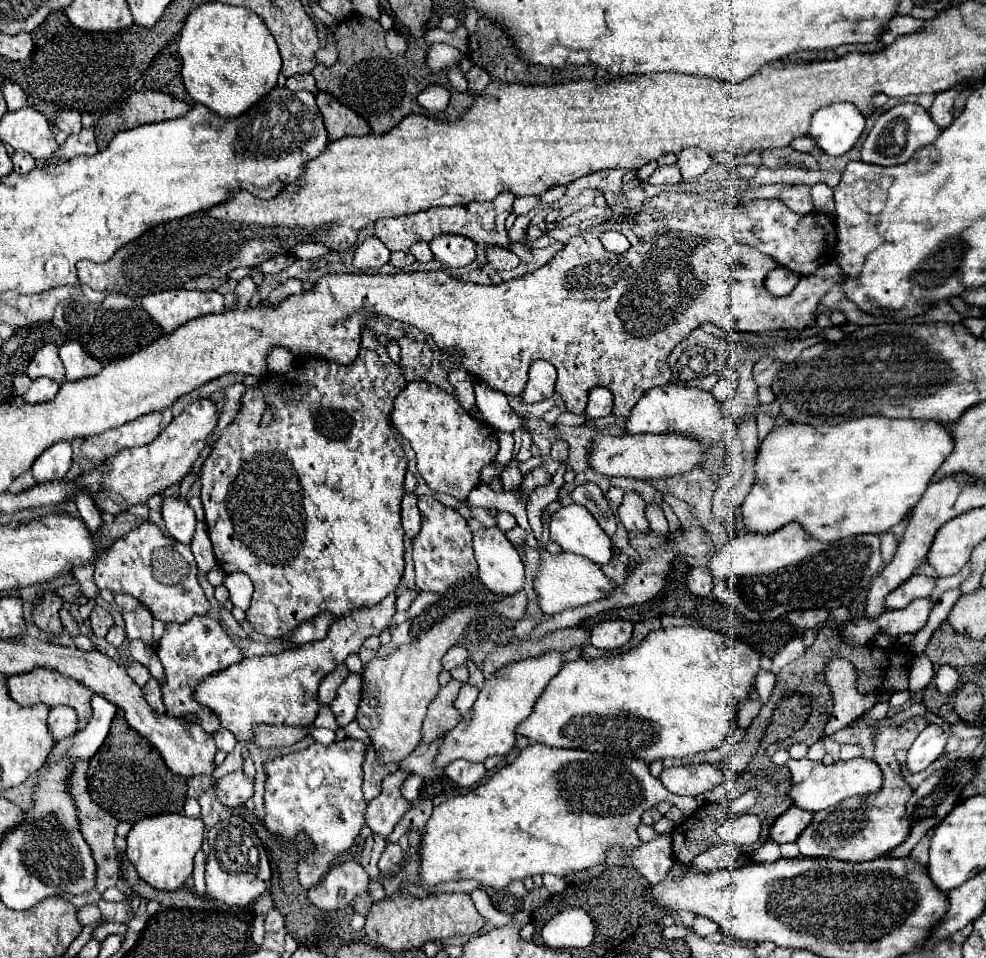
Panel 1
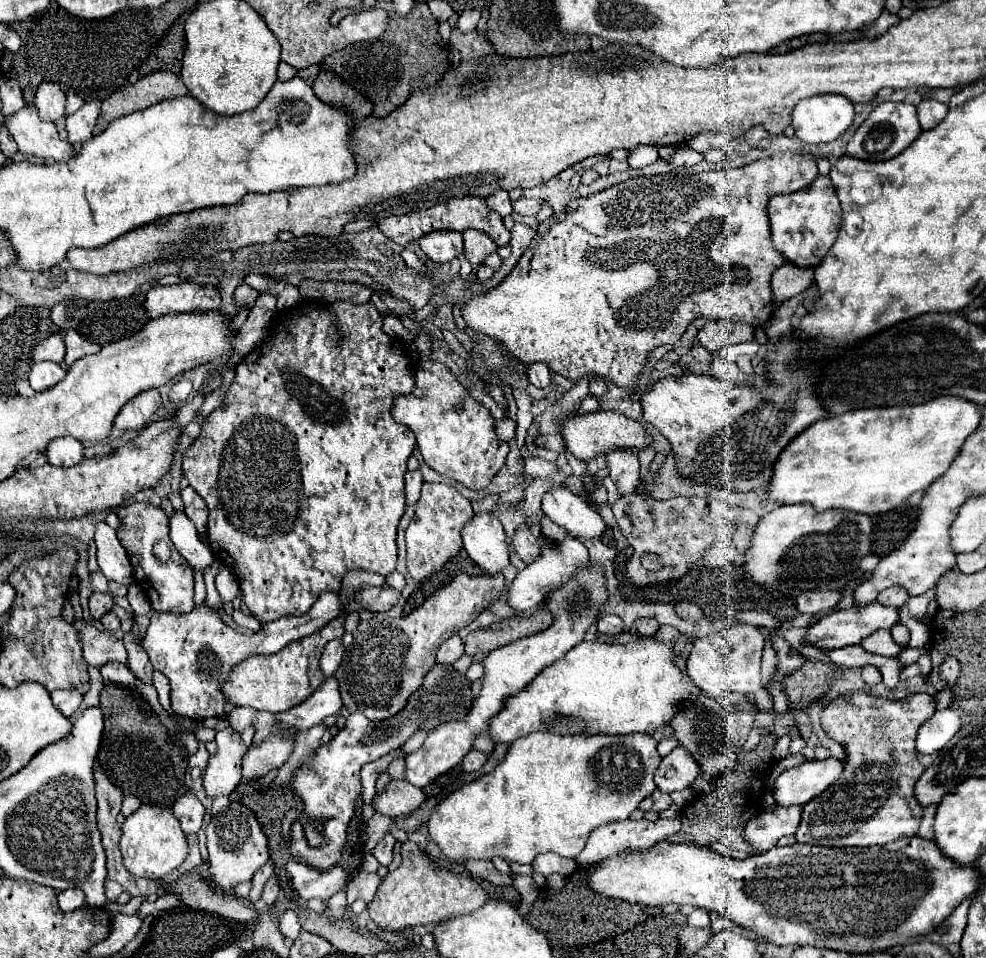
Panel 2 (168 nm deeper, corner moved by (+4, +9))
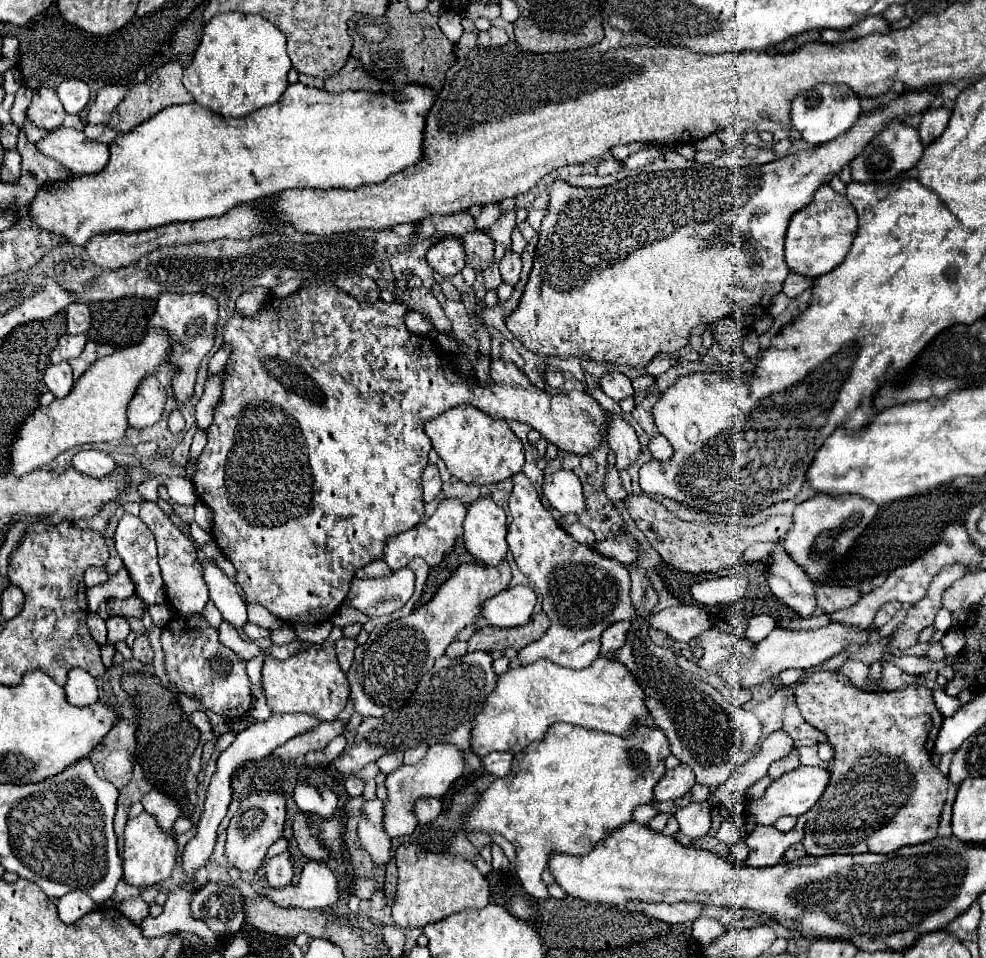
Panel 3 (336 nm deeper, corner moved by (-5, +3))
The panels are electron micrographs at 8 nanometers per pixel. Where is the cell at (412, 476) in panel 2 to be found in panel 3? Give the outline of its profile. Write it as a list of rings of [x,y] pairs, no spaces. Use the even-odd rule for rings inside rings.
[[[428,464],[424,468],[422,488],[424,488],[424,502],[432,502],[440,494],[442,480],[440,480],[440,472],[438,472],[438,468],[434,464]]]

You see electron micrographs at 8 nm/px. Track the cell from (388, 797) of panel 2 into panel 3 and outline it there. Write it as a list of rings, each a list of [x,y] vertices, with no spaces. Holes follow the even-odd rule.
[[[422,798],[414,806],[414,814],[418,816],[420,824],[428,824],[436,820],[440,812],[442,812],[442,802],[438,798]]]

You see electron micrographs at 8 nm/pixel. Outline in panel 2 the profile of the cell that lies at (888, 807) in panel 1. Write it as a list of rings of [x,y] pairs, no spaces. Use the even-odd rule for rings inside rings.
[[[867,690],[853,692],[837,698],[831,706],[825,708],[821,716],[821,726],[829,738],[837,740],[847,748],[845,772],[829,790],[825,790],[819,798],[807,802],[803,806],[801,826],[795,834],[797,842],[817,844],[817,846],[873,846],[873,844],[889,844],[893,840],[915,836],[923,808],[913,798],[913,786],[917,778],[923,774],[923,766],[915,756],[915,736],[919,726],[935,714],[935,700],[929,694],[913,694],[905,700],[881,700],[871,696]]]

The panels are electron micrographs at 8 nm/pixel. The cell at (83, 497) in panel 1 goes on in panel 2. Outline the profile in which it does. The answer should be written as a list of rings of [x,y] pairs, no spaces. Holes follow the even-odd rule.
[[[97,522],[95,544],[97,544],[97,562],[105,578],[129,586],[133,582],[131,564],[115,536],[115,530],[105,522]]]

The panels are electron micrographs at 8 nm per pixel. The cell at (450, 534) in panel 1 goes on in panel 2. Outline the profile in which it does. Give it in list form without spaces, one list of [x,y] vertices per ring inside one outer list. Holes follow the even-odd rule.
[[[423,484],[421,498],[415,504],[415,518],[405,530],[407,538],[407,572],[415,582],[425,582],[429,576],[441,572],[463,548],[461,530],[473,518],[471,502],[447,484]]]

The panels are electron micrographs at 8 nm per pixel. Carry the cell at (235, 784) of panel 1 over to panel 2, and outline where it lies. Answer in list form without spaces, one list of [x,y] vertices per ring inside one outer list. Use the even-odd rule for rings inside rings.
[[[269,736],[261,746],[251,746],[241,762],[241,782],[249,784],[263,778],[273,768],[279,768],[293,750],[293,738],[289,736]]]

